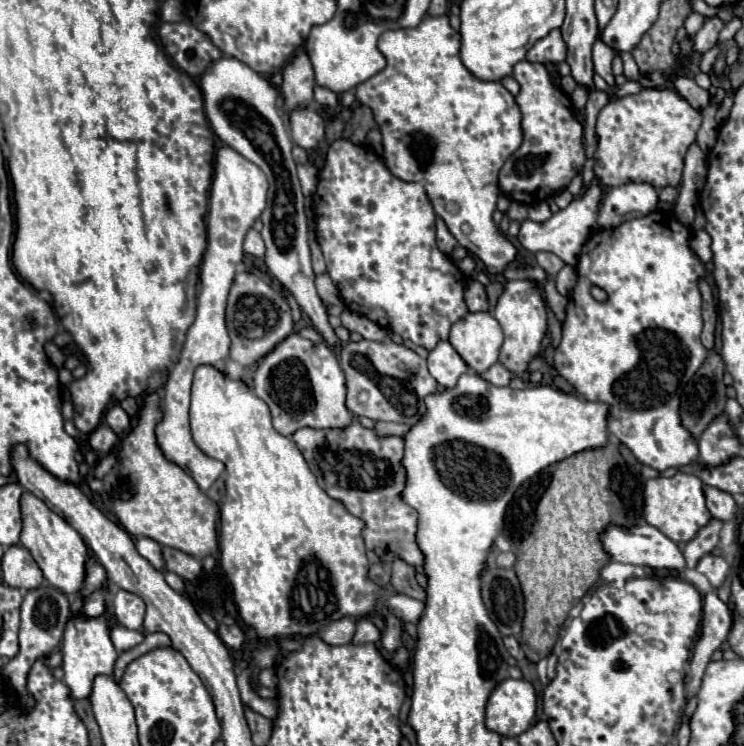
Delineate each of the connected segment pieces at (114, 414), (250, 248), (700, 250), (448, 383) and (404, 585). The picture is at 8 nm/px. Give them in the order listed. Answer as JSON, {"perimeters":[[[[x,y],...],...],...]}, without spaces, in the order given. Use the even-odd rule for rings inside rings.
{"perimeters":[[[[115,406],[113,410],[109,410],[105,416],[105,424],[109,424],[109,428],[113,428],[113,432],[123,434],[131,428],[131,418],[127,416],[127,412],[121,406]]],[[[251,228],[251,230],[245,234],[243,250],[249,252],[249,254],[253,254],[253,256],[259,256],[259,258],[265,256],[265,244],[263,244],[263,238],[261,238],[261,234],[259,234],[257,230]]],[[[695,230],[693,232],[693,238],[691,238],[691,250],[697,254],[697,258],[705,264],[711,260],[711,238],[705,230]]],[[[441,340],[427,356],[427,364],[429,364],[429,372],[431,376],[439,382],[439,386],[443,388],[453,388],[459,380],[461,374],[465,374],[469,368],[463,362],[463,358],[455,352],[455,348],[447,342]]],[[[403,560],[393,562],[393,574],[391,574],[391,586],[407,596],[417,598],[419,596],[419,584],[415,580],[415,568],[405,564]]]]}

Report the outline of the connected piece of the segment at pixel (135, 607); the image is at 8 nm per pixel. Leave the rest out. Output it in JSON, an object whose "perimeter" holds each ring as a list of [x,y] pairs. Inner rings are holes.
{"perimeter":[[[117,590],[113,596],[113,612],[119,624],[123,624],[129,630],[141,630],[143,618],[145,618],[145,602],[131,592]]]}

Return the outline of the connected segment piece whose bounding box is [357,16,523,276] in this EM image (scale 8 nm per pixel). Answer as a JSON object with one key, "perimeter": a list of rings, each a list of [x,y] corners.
{"perimeter":[[[425,16],[421,20],[421,24],[417,28],[403,28],[403,30],[389,30],[389,32],[383,32],[381,38],[379,38],[379,50],[383,52],[383,56],[387,58],[387,66],[377,72],[375,76],[371,76],[369,80],[365,80],[363,84],[357,86],[357,100],[361,104],[367,104],[373,114],[375,114],[375,120],[381,128],[381,134],[383,134],[383,160],[387,164],[387,168],[401,180],[405,182],[419,182],[431,204],[433,204],[433,210],[439,218],[445,220],[449,232],[455,236],[455,240],[459,242],[459,246],[463,246],[465,250],[469,250],[475,258],[479,258],[487,272],[491,276],[497,276],[501,274],[511,262],[517,260],[517,246],[497,228],[497,224],[493,222],[493,210],[497,206],[497,196],[499,196],[499,182],[497,182],[497,176],[499,176],[499,170],[501,166],[505,164],[505,160],[519,148],[521,144],[521,138],[523,138],[523,132],[521,132],[521,112],[519,112],[519,106],[515,104],[515,98],[503,88],[501,82],[481,82],[477,80],[463,64],[461,64],[461,58],[459,58],[459,46],[461,46],[461,38],[459,38],[459,32],[455,32],[451,26],[449,26],[449,18],[447,16]]]}

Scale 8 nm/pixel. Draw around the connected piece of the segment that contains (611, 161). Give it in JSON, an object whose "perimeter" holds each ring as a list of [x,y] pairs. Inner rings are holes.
{"perimeter":[[[645,88],[639,94],[625,96],[615,102],[607,102],[597,118],[597,150],[595,150],[595,176],[603,186],[617,186],[627,182],[647,182],[653,188],[679,186],[683,172],[683,158],[689,144],[695,142],[695,134],[701,126],[701,112],[691,108],[687,100],[673,90]]]}

